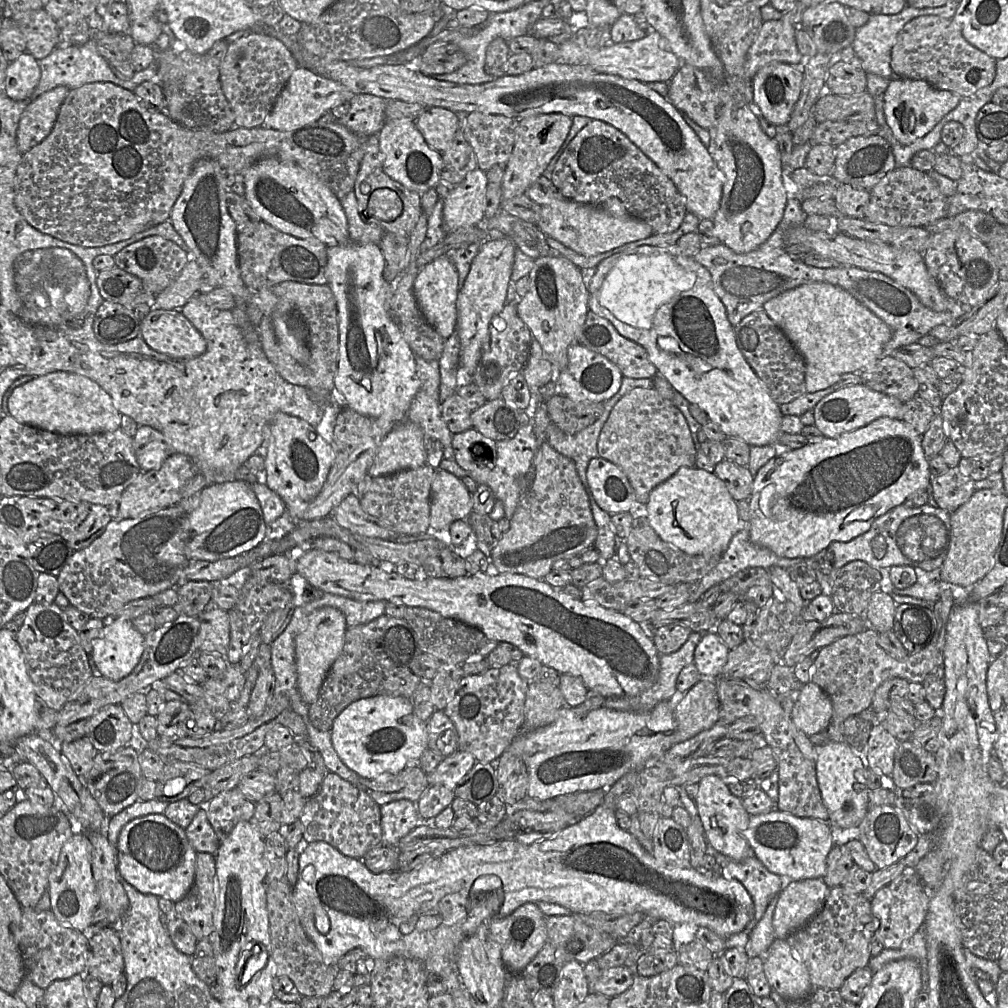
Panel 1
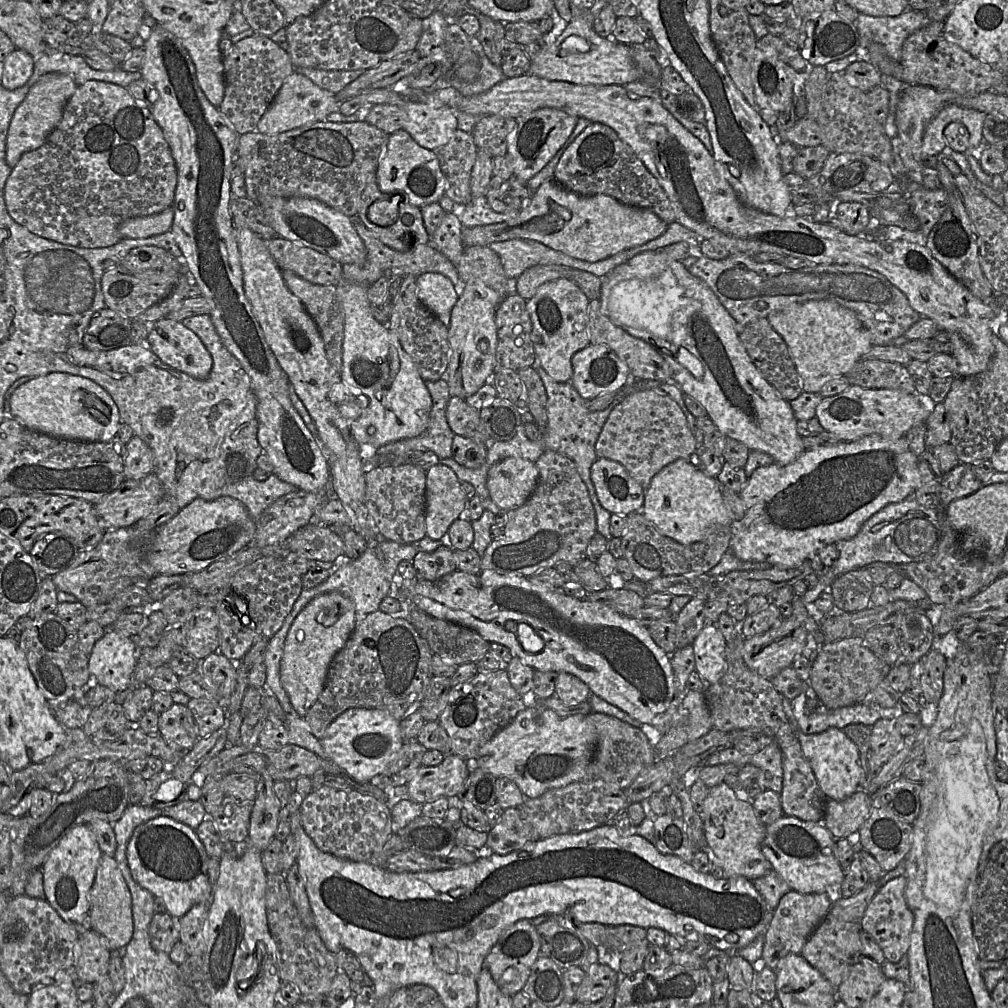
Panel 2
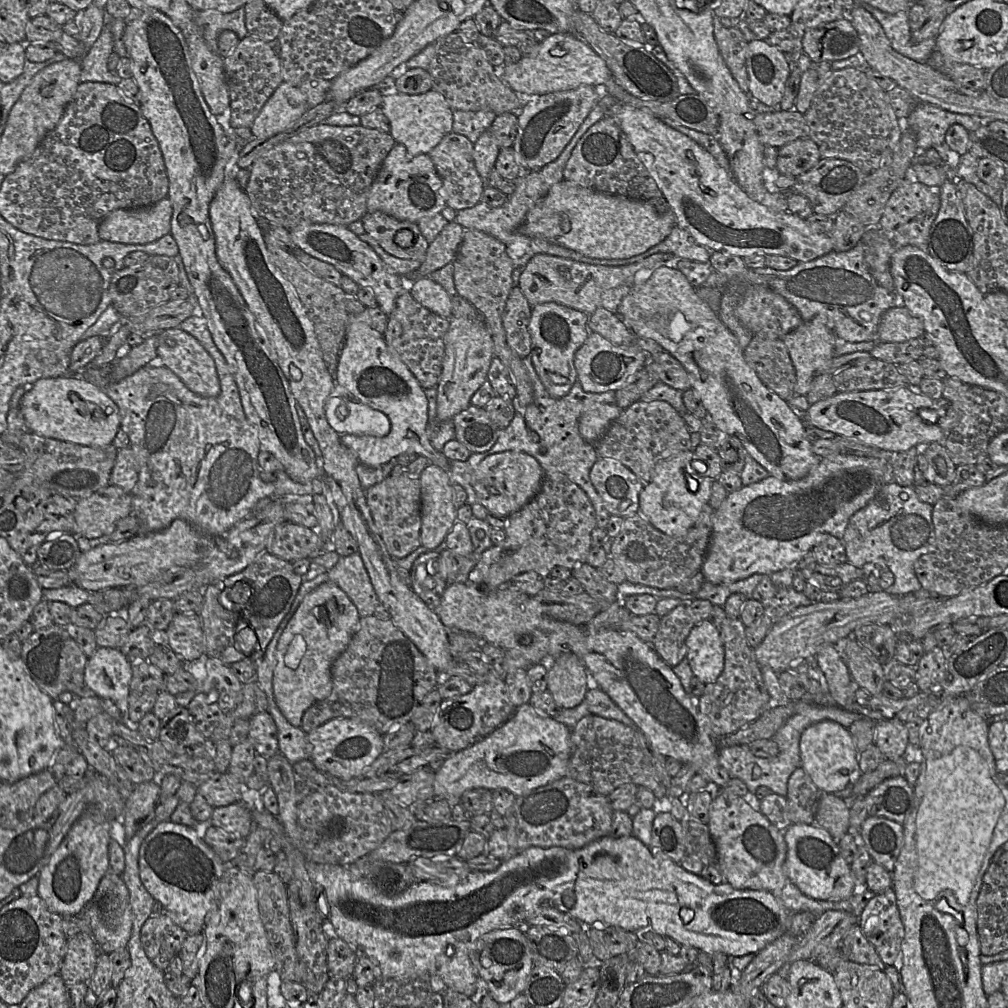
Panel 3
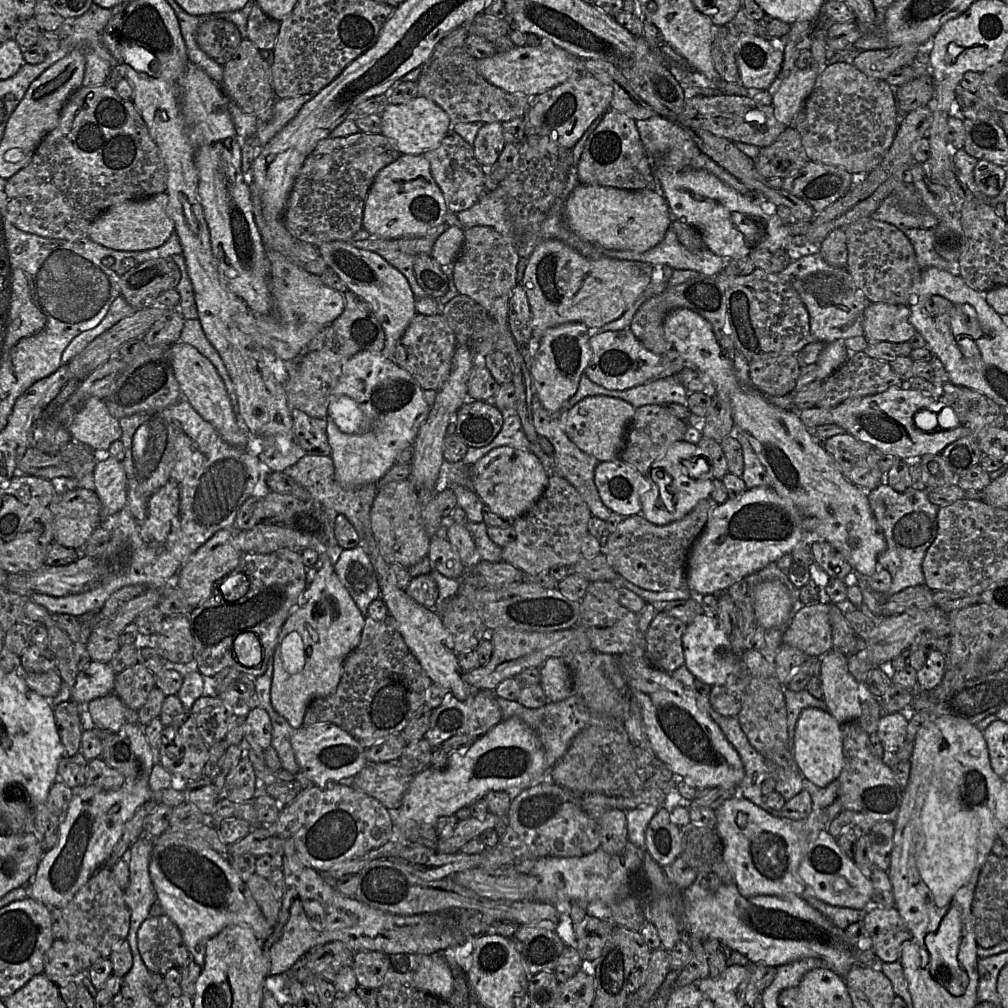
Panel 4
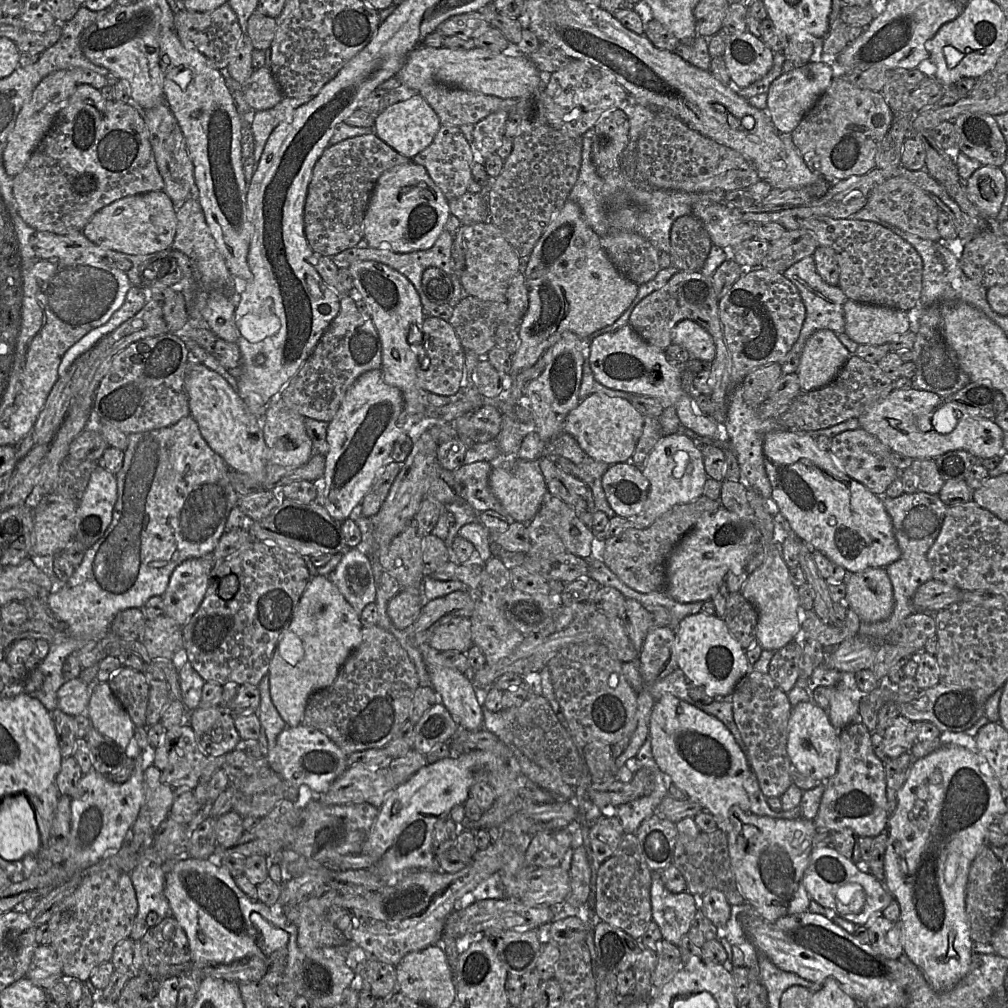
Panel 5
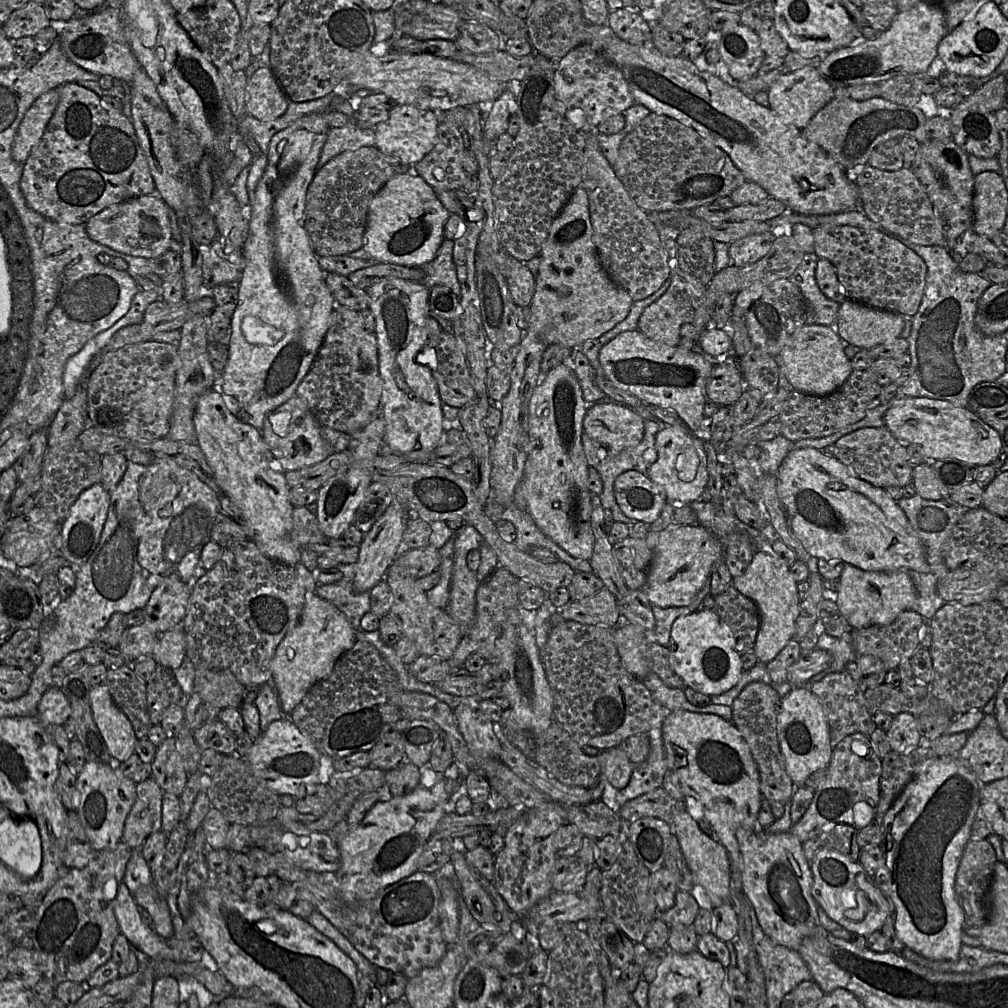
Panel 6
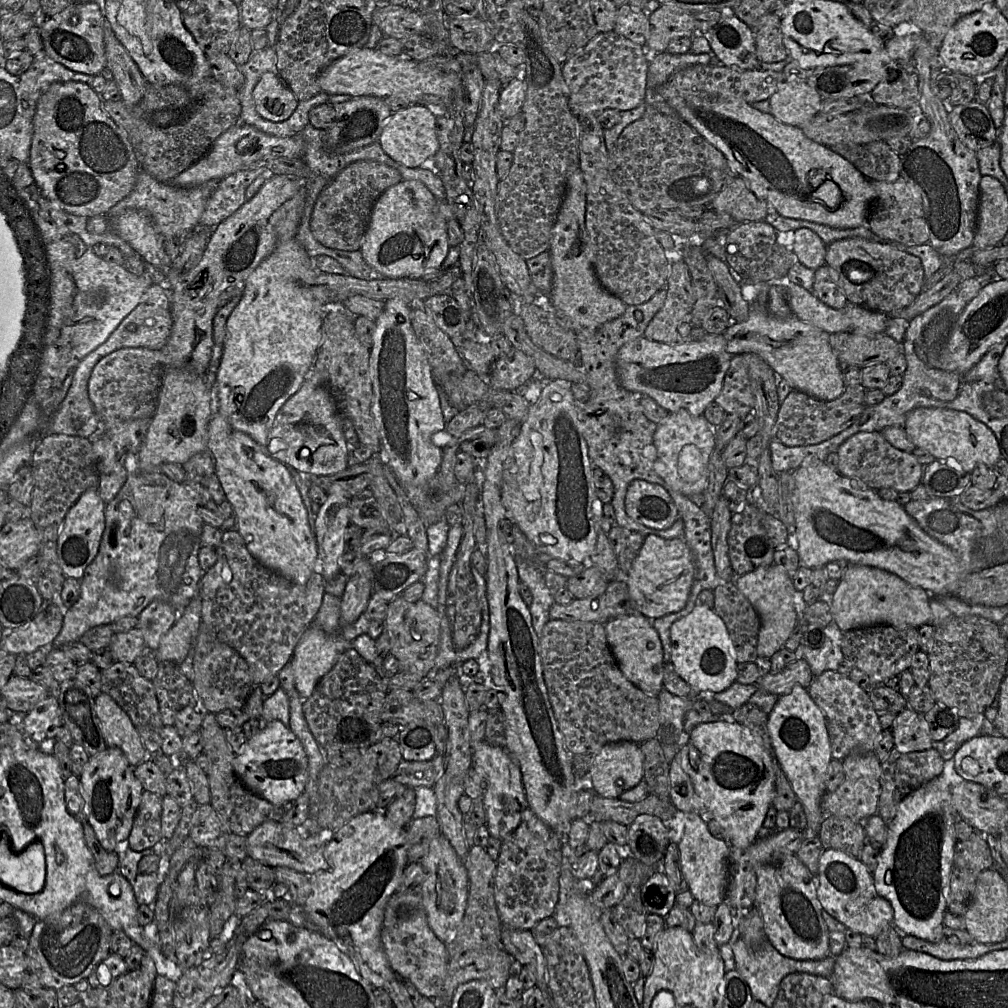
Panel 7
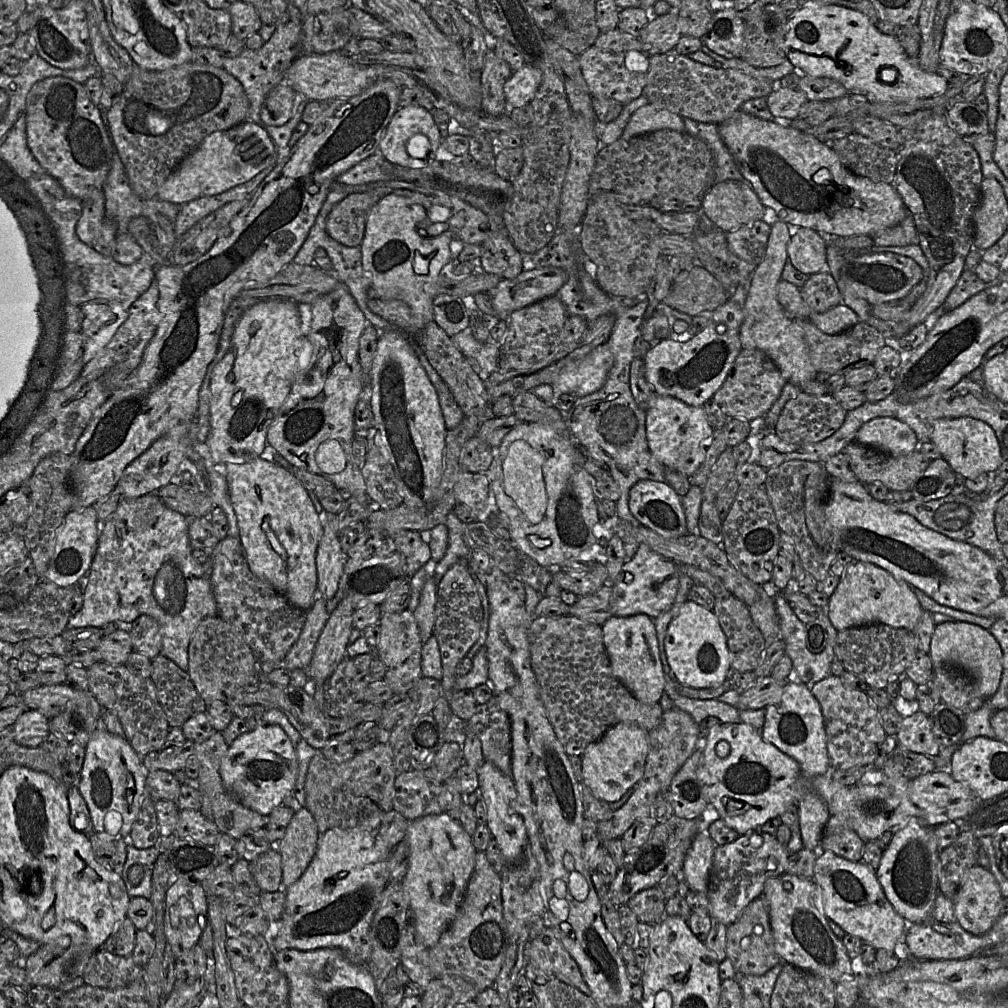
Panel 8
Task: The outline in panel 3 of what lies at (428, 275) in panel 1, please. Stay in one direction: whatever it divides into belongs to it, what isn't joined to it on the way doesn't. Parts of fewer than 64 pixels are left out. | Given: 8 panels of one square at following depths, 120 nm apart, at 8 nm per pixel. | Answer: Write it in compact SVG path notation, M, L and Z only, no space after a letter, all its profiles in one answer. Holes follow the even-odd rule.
M428 276L413 279L408 285L412 297L430 311L449 319L452 317L452 297Z

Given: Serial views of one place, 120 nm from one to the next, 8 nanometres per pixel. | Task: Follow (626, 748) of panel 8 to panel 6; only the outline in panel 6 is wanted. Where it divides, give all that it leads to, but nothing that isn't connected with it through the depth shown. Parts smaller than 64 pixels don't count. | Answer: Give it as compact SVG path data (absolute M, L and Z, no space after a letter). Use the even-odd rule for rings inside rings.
M614 747L600 751L598 760L601 774L605 776L614 789L621 790L627 786L634 764L622 749Z

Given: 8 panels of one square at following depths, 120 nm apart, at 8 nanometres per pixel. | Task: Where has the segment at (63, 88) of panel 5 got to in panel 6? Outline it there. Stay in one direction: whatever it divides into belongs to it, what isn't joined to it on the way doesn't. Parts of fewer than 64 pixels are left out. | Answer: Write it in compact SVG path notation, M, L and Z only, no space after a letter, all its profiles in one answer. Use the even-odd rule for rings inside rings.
M59 88L40 95L26 111L14 137L11 155L18 163L24 163L41 139L54 114L60 96Z

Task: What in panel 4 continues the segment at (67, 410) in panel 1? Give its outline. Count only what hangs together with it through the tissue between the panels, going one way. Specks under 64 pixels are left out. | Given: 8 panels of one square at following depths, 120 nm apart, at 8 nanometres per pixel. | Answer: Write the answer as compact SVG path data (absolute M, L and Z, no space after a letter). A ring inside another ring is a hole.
M97 397L87 399L68 427L72 440L94 451L106 451L111 443L121 439L119 420L108 410L105 401Z

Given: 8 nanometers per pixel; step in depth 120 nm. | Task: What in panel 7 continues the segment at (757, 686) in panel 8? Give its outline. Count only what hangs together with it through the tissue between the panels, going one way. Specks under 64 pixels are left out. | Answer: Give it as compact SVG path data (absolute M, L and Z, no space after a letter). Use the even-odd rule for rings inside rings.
M800 658L778 672L763 673L757 685L768 693L782 696L790 693L795 687L807 689L813 679L808 663Z

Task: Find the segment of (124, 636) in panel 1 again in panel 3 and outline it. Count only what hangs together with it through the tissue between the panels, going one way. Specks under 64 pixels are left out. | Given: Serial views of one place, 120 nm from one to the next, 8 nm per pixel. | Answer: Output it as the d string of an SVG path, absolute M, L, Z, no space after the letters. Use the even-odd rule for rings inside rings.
M97 647L88 658L84 681L100 699L109 699L128 716L132 662L117 648Z

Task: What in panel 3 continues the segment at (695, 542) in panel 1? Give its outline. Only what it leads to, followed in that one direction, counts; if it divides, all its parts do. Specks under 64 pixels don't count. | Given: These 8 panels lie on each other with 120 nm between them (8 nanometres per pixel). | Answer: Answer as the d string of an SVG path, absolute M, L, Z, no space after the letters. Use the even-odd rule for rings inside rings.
M693 450L684 451L659 462L639 496L639 513L656 529L670 537L684 536L709 502L714 479L700 475L693 465Z

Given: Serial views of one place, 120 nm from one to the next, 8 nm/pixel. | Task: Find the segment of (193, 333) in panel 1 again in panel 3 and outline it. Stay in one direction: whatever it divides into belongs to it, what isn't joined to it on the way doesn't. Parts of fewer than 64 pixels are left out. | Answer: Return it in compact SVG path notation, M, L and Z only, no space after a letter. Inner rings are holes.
M180 327L165 329L158 334L157 359L166 366L192 392L203 397L215 397L220 392L220 383L213 358L200 342Z

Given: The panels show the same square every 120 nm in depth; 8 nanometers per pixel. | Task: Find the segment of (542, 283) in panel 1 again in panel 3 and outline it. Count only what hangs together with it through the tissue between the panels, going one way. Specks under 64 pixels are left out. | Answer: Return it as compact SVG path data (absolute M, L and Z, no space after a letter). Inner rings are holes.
M555 302L532 307L529 323L532 340L531 357L542 384L553 398L567 395L577 380L574 357L590 334L588 318L589 315L584 312Z

